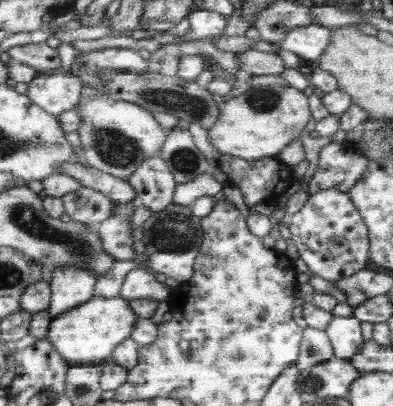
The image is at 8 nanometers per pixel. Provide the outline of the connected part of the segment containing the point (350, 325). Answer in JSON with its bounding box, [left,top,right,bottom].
[323,316,362,360]

